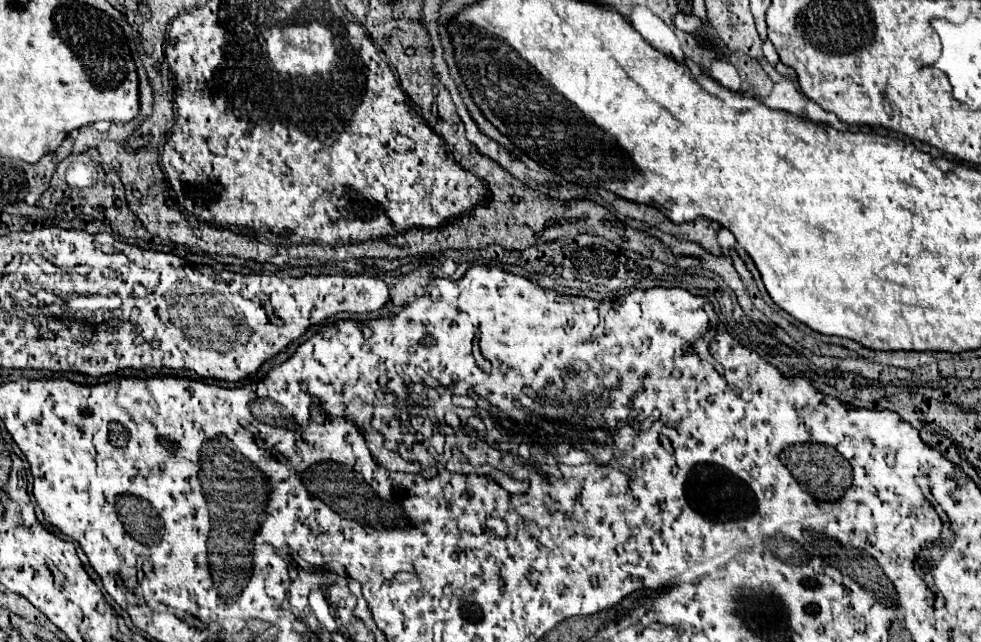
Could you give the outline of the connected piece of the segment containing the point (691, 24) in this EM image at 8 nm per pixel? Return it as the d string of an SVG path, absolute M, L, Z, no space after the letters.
M684 12L674 14L672 22L674 22L674 26L676 26L678 30L684 30L684 32L694 32L694 30L702 24L696 16L692 16L692 14L684 14Z

